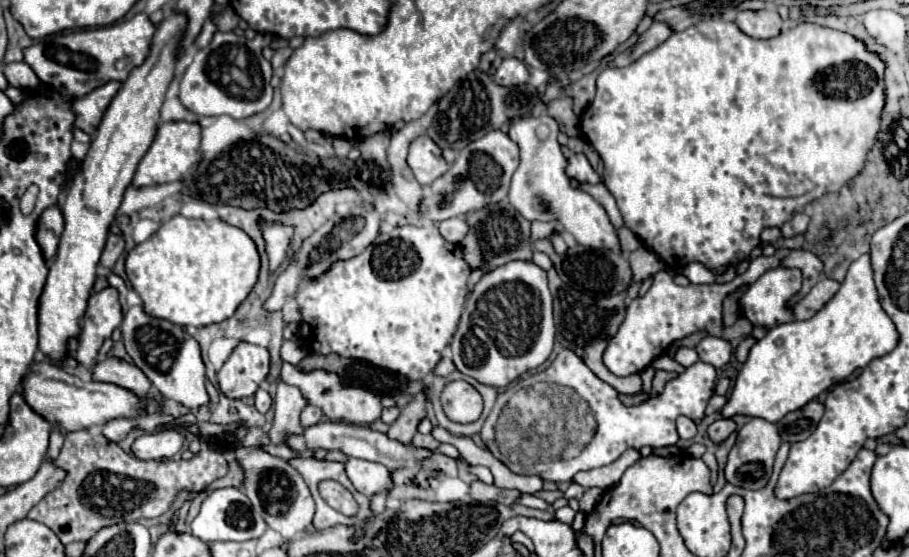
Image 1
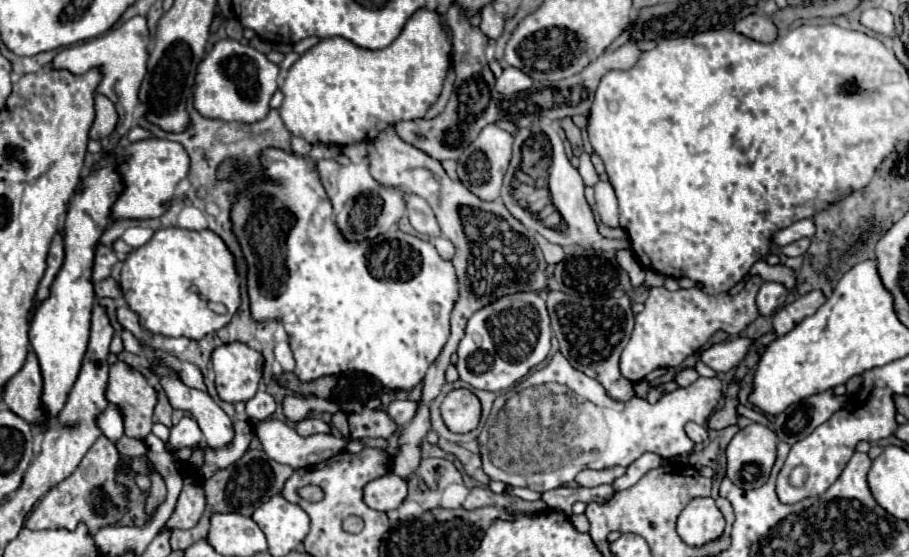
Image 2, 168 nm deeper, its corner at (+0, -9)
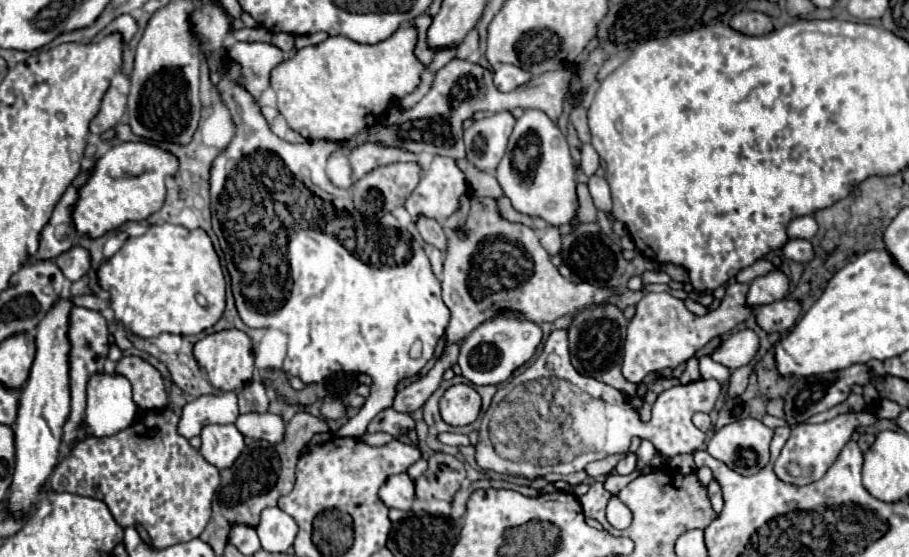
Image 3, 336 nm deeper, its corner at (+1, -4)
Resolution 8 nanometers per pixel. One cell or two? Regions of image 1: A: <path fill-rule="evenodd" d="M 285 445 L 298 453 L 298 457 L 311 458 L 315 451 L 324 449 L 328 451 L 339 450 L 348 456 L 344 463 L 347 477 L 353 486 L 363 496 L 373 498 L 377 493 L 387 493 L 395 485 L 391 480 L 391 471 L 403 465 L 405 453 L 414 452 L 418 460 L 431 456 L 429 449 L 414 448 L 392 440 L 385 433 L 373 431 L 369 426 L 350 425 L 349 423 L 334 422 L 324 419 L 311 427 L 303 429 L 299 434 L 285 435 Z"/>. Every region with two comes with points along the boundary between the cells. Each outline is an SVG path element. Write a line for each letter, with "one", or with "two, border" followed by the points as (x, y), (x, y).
A: two, border (348, 457), (352, 456), (380, 462), (391, 470)

